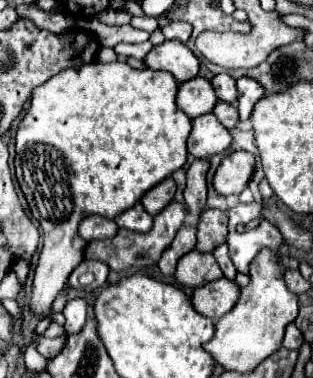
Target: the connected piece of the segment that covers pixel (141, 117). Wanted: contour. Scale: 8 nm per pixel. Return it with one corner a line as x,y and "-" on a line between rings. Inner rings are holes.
90,62
62,70
32,94
30,108
16,132
16,180
26,196
32,216
42,226
44,246
34,270
30,310
44,318
50,314
54,298
66,286
72,270
84,260
86,242
78,236
78,224
90,214
114,218
132,208
142,194
168,178
186,162
186,140
192,120
176,106
178,82
168,72
134,70
126,62

